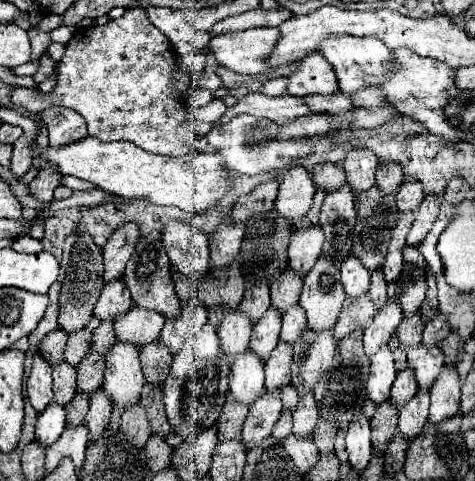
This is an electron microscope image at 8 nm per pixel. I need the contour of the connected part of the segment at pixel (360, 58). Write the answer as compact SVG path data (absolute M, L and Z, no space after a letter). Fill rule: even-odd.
M328 36L320 42L318 52L324 56L324 60L330 60L342 92L354 92L362 86L376 86L380 76L388 70L388 60L392 56L392 52L380 40L356 36Z

